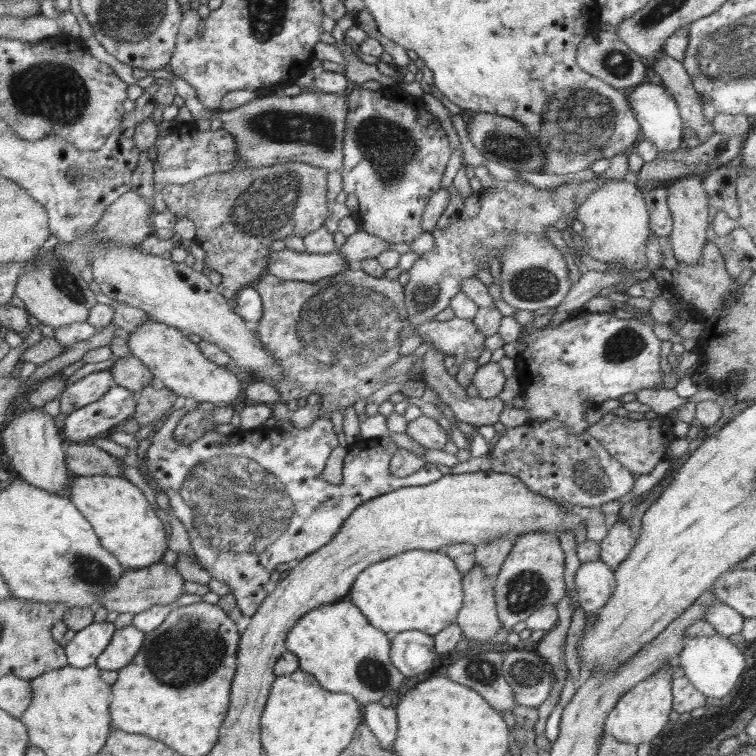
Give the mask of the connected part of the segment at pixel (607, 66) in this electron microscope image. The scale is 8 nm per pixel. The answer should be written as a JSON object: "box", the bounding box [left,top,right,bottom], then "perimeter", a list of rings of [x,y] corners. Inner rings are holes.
{"box":[577,30,646,90],"perimeter":[[[593,30],[586,35],[577,46],[578,67],[596,79],[602,80],[618,90],[632,90],[646,81],[646,62],[641,55],[634,52],[613,31]]]}

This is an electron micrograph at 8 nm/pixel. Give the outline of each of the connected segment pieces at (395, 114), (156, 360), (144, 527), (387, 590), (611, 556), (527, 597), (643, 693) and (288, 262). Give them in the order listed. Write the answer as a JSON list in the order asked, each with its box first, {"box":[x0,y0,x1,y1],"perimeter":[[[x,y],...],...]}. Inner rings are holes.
[{"box":[343,85,452,243],"perimeter":[[[390,85],[380,90],[366,90],[352,86],[347,92],[348,109],[343,138],[343,191],[359,202],[360,225],[364,231],[377,236],[387,243],[411,243],[422,234],[420,226],[424,208],[430,197],[441,186],[447,162],[452,156],[452,148],[441,124],[426,110],[422,102],[404,102],[405,95]]]},{"box":[128,321,241,406],"perimeter":[[[146,321],[129,331],[128,348],[136,359],[150,369],[153,378],[169,388],[174,395],[220,406],[232,406],[232,402],[240,396],[241,374],[232,367],[222,367],[208,360],[199,346],[177,328],[156,321]]]},{"box":[66,476,168,570],"perimeter":[[[73,476],[66,494],[92,525],[104,550],[113,554],[126,570],[148,568],[162,562],[168,549],[164,519],[158,517],[142,489],[121,476]]]},{"box":[349,550,463,636],"perimeter":[[[412,550],[368,566],[360,572],[349,594],[369,624],[389,635],[418,630],[436,636],[457,622],[463,604],[463,575],[447,554]]]},{"box":[599,520,636,571],"perimeter":[[[624,520],[616,521],[606,533],[606,536],[599,542],[600,559],[613,571],[620,568],[620,564],[628,558],[632,552],[636,536],[632,536],[632,530]]]},{"box":[492,531,568,630],"perimeter":[[[534,531],[523,532],[517,536],[512,552],[504,560],[498,580],[492,585],[496,613],[507,630],[526,621],[528,616],[532,616],[542,607],[556,606],[566,596],[568,588],[564,579],[565,556],[559,539],[552,533]]]},{"box":[605,665,674,744],"perimeter":[[[662,665],[655,673],[648,675],[642,682],[626,692],[606,717],[605,732],[616,740],[626,744],[642,744],[654,740],[670,722],[668,715],[672,712],[674,697],[671,692],[670,666]]]},{"box":[267,249,349,282],"perimeter":[[[283,249],[270,251],[267,269],[285,281],[316,282],[336,276],[349,268],[347,260],[336,250],[328,254],[310,254]]]}]

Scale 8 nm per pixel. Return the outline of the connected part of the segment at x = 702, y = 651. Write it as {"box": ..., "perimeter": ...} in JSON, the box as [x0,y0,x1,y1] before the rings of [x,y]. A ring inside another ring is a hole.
{"box":[677,633,747,700],"perimeter":[[[719,633],[714,636],[688,637],[683,643],[684,646],[677,656],[678,664],[682,666],[690,683],[707,698],[720,700],[726,698],[732,692],[732,688],[736,688],[741,672],[747,665],[745,653],[740,652],[728,637],[721,636]]]}

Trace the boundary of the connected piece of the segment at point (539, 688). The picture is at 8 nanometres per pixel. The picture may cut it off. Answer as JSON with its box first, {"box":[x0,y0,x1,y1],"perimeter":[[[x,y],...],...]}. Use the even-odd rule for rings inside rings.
{"box":[502,647,556,707],"perimeter":[[[523,647],[504,651],[502,674],[514,691],[516,703],[524,707],[540,707],[549,698],[556,682],[553,666],[537,652]]]}

